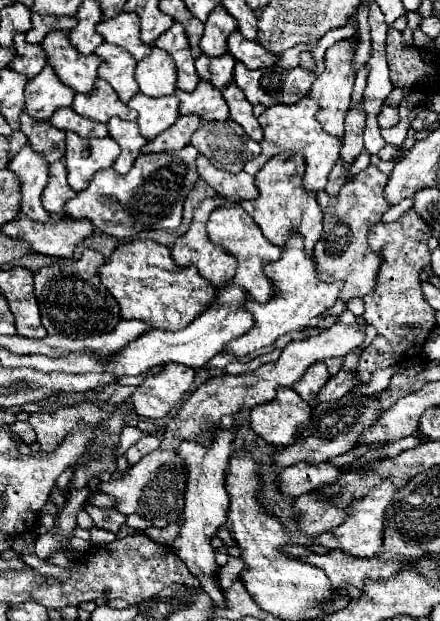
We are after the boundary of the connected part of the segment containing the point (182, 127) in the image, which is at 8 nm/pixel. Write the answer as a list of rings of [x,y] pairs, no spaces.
[[[194,114],[190,116],[180,116],[168,130],[164,130],[164,134],[158,134],[154,140],[150,140],[142,154],[152,154],[152,152],[174,152],[184,148],[186,144],[190,144],[190,136],[196,132],[196,128],[200,126],[200,118],[196,118]]]

